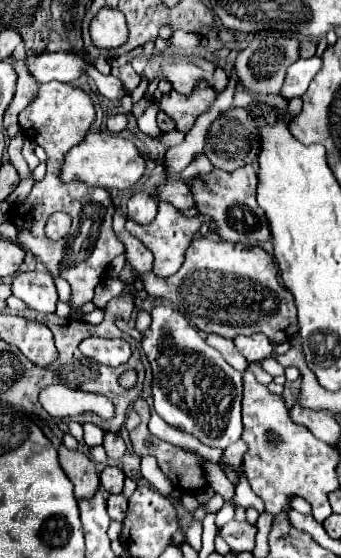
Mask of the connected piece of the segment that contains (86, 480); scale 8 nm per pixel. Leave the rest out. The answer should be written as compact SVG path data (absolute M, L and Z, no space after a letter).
M65 445L59 447L59 463L65 471L65 475L71 479L75 487L75 497L87 499L93 497L99 489L99 477L95 463L81 451L71 451Z

